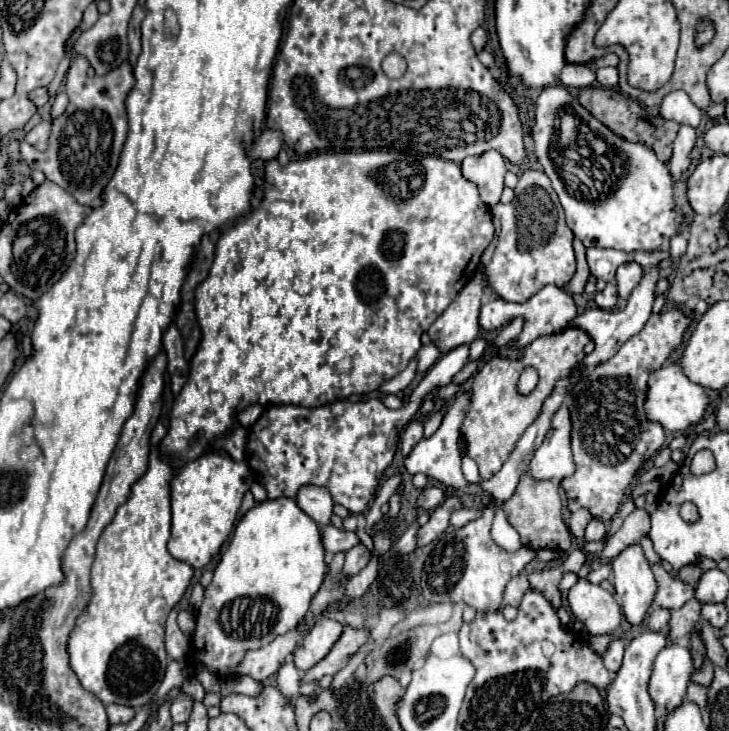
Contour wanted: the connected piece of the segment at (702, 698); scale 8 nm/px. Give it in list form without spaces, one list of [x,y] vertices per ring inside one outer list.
[[[689,683],[689,687],[687,687],[687,697],[685,697],[687,701],[691,701],[691,703],[695,703],[695,705],[699,705],[701,709],[707,705],[707,689],[705,687],[701,687],[701,685],[695,685],[695,683]]]

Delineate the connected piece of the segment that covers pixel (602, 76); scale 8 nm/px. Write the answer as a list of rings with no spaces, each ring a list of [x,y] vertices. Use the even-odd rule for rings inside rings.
[[[601,67],[601,69],[597,69],[597,81],[605,87],[617,87],[619,71],[615,67]]]

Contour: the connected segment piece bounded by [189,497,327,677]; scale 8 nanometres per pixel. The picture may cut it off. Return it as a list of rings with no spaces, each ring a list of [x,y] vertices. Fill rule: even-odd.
[[[279,497],[279,499],[267,499],[267,501],[263,501],[263,503],[257,503],[257,505],[239,521],[239,525],[235,527],[233,539],[229,541],[229,545],[227,545],[227,549],[225,549],[225,553],[223,553],[223,557],[221,557],[221,561],[219,561],[219,565],[217,565],[217,569],[215,569],[215,573],[213,573],[213,583],[209,585],[209,589],[205,589],[205,601],[203,601],[203,605],[201,605],[197,617],[195,617],[195,621],[197,621],[197,633],[195,633],[193,643],[191,643],[191,645],[193,645],[193,649],[191,649],[191,653],[189,653],[191,661],[205,665],[207,669],[215,671],[219,677],[231,675],[231,673],[235,671],[235,665],[239,665],[239,661],[243,659],[245,651],[249,651],[249,649],[259,649],[259,647],[271,643],[277,635],[283,635],[283,633],[287,633],[287,631],[291,631],[291,629],[295,629],[295,627],[299,625],[299,621],[301,621],[301,619],[305,617],[305,613],[309,611],[311,599],[313,599],[315,593],[319,591],[319,587],[321,587],[321,583],[323,583],[323,579],[325,579],[325,573],[327,573],[327,565],[325,565],[325,547],[323,547],[323,541],[321,541],[321,529],[319,529],[319,525],[317,525],[307,513],[303,513],[303,511],[299,509],[299,505],[295,503],[295,499]]]

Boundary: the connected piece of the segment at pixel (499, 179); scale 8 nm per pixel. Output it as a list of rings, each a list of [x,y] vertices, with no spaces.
[[[495,149],[483,153],[481,157],[465,157],[461,171],[469,181],[475,181],[481,193],[481,199],[495,207],[504,189],[504,177],[507,172],[505,159]]]

